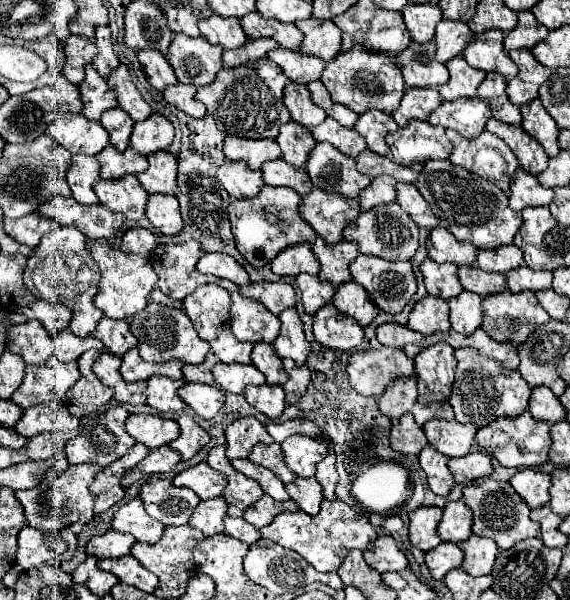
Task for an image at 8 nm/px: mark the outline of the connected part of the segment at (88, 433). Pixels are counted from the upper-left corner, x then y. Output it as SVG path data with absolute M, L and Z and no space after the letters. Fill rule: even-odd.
M117 405L117 407L109 407L105 413L97 415L97 417L91 417L87 427L83 429L81 435L73 437L67 441L67 459L71 465L81 465L81 463L97 463L101 467L107 467L111 465L115 459L123 457L133 445L133 437L127 435L125 431L125 419L127 419L127 411Z

